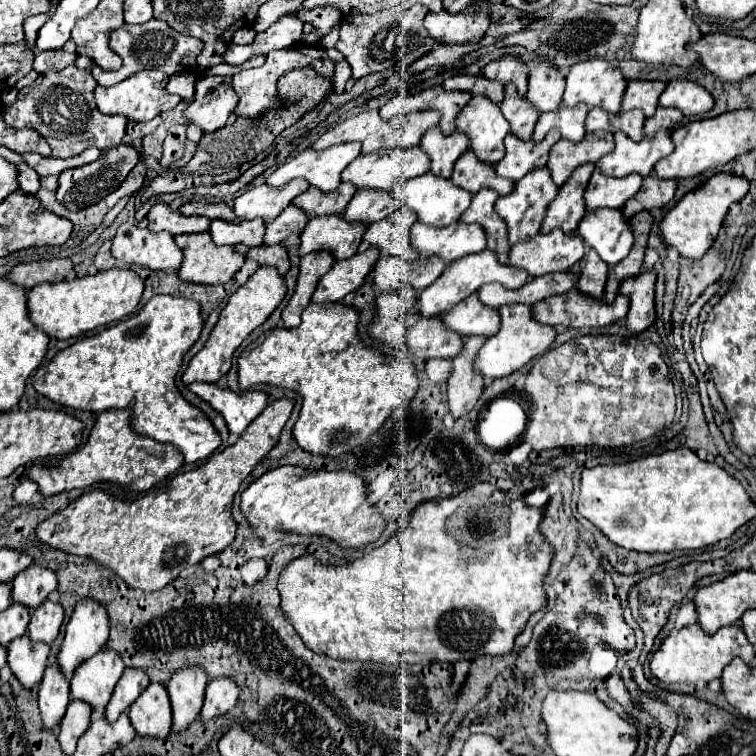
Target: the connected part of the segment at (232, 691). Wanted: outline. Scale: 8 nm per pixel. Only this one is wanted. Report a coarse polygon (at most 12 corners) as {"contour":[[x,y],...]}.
{"contour":[[222,675],[206,687],[200,715],[210,721],[236,705],[240,687]]}

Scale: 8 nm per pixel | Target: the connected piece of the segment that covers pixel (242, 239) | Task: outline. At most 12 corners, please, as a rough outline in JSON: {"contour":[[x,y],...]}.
{"contour":[[260,217],[230,223],[216,219],[210,233],[216,245],[264,243]]}

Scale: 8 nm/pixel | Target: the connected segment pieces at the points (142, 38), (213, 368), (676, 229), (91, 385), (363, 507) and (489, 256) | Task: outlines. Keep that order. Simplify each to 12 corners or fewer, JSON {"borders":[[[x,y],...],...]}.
{"borders":[[[160,19],[110,33],[118,71],[92,69],[102,87],[144,69],[186,73],[204,43]],[[272,265],[228,301],[184,383],[216,383],[286,295]],[[716,173],[662,219],[660,235],[700,259],[750,183]],[[156,295],[58,351],[34,389],[186,463],[222,439],[176,387],[204,319]],[[298,465],[242,493],[258,537],[376,541],[384,515],[362,475]],[[490,249],[452,261],[420,293],[438,317],[486,283],[518,289],[530,275],[500,265]]]}

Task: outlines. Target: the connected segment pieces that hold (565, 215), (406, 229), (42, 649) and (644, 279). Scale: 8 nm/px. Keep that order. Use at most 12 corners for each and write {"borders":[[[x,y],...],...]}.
{"borders":[[[580,165],[550,203],[540,231],[572,233],[586,213],[594,165]],[[402,205],[368,225],[364,241],[384,255],[418,259],[410,229],[416,213]],[[28,635],[8,645],[8,665],[26,689],[40,685],[50,645]],[[642,271],[620,285],[630,297],[626,327],[634,335],[656,319],[656,271]]]}

